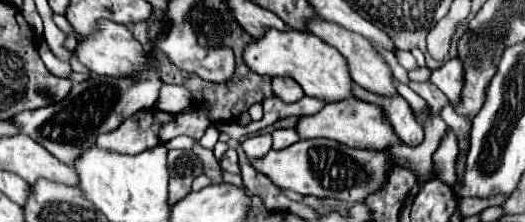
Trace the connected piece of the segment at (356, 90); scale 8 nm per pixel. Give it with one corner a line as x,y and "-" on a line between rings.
356,83
352,85
352,93
362,99
362,101
368,101
368,103
374,103
378,105
384,115
390,119
390,125
394,129
394,133
398,135
398,139
406,145
420,145
422,139
424,139
424,131
422,127
416,123
414,119
414,113
408,105
408,101
400,95
394,95
394,97
380,97
380,95
374,95
370,91
366,91
364,87
358,87

